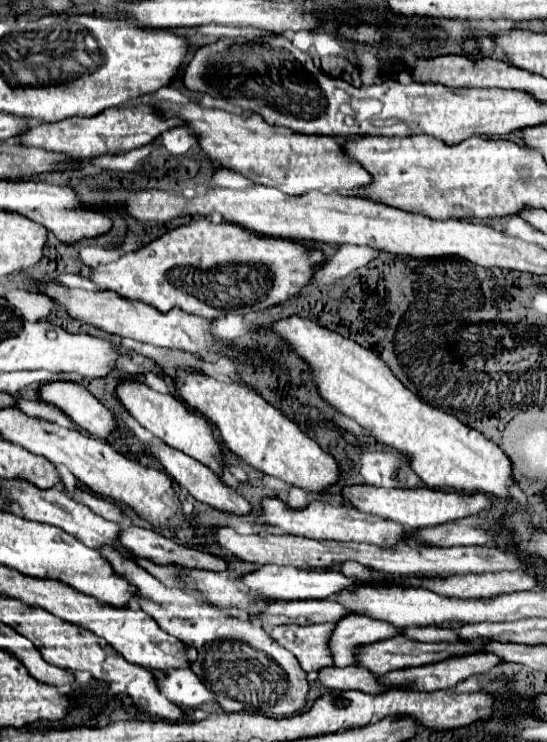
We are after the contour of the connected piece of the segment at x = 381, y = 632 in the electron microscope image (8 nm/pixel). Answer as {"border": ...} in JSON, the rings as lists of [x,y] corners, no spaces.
{"border":[[[357,614],[345,616],[343,620],[339,620],[329,642],[335,666],[355,664],[355,646],[389,640],[403,634],[403,630],[405,628],[395,628],[389,626],[389,622],[367,616],[357,616]]]}

